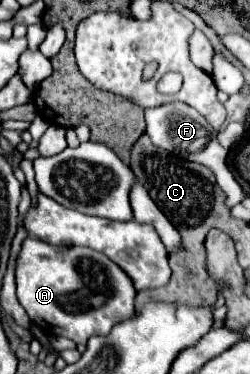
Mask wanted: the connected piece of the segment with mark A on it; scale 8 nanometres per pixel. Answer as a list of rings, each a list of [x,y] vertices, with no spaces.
[[[26,237],[16,263],[16,285],[16,295],[20,299],[20,305],[30,315],[30,321],[38,325],[44,333],[66,335],[74,343],[86,343],[94,335],[108,335],[116,323],[134,315],[136,289],[132,279],[104,253],[90,247],[58,247],[36,237]]]

